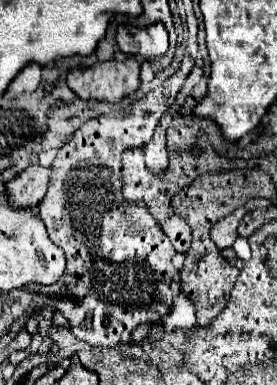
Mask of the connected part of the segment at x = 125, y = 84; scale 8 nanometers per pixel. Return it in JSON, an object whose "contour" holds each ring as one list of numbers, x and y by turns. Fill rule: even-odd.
{"contour":[[126,56,124,62,108,60,96,62,84,70,68,72,68,86,80,98,118,102,124,96,136,92,140,84,140,62,134,56]]}

